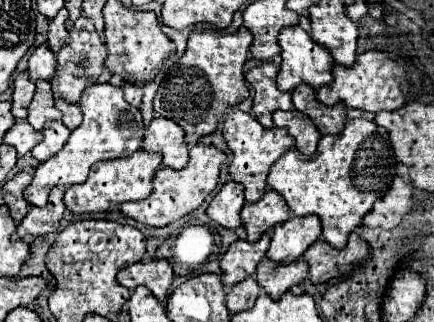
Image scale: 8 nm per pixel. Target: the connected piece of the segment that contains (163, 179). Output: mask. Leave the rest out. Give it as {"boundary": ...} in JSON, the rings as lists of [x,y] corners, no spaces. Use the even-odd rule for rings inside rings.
{"boundary":[[[197,143],[189,149],[189,163],[185,169],[175,171],[175,169],[159,169],[155,171],[153,177],[153,191],[149,197],[141,199],[141,201],[131,201],[131,203],[121,203],[121,213],[125,217],[131,217],[143,225],[151,225],[151,227],[165,227],[177,219],[181,219],[183,215],[189,215],[191,211],[195,211],[197,207],[201,207],[201,203],[207,199],[207,195],[217,187],[217,179],[219,179],[219,167],[221,163],[227,159],[227,155],[223,151],[219,151],[213,145],[203,145]]]}

